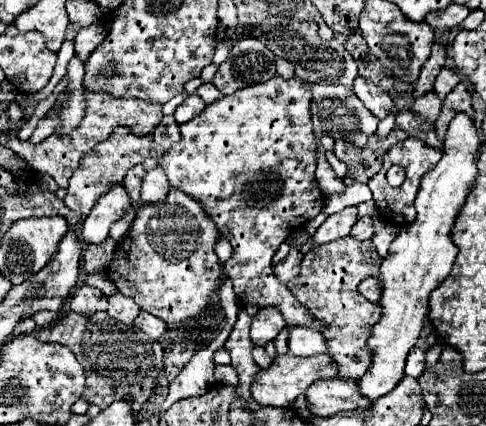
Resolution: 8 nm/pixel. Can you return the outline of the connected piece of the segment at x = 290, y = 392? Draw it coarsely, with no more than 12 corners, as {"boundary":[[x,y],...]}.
{"boundary":[[277,354],[251,384],[263,406],[289,406],[319,378],[337,376],[327,354]]}

